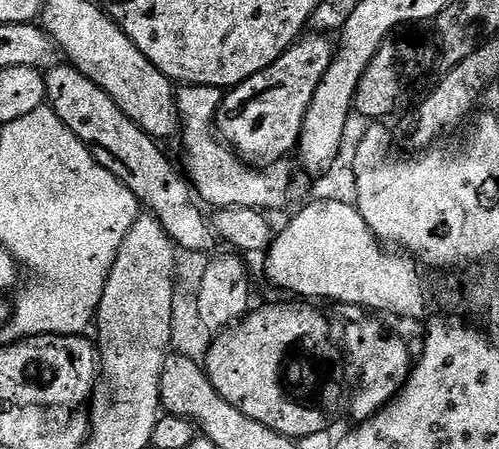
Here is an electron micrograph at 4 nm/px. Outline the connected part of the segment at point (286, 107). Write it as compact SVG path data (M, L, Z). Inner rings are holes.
M306 33L299 38L278 60L268 69L248 77L242 86L233 88L228 97L223 98L222 107L218 111L216 120L217 130L221 138L229 143L243 159L252 167L269 167L271 163L280 163L287 158L289 151L293 152L298 145L298 139L302 135L304 117L308 113L308 105L312 105L312 97L316 97L316 89L328 73L328 65L334 59L336 50L333 42L329 43L327 36L322 33Z

